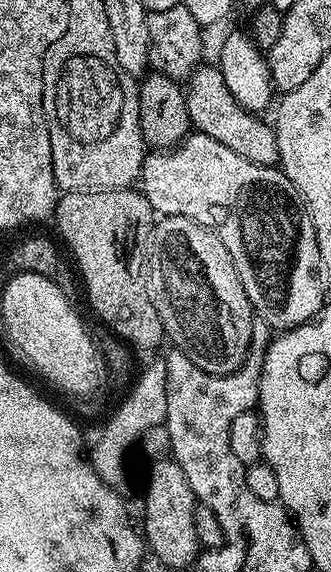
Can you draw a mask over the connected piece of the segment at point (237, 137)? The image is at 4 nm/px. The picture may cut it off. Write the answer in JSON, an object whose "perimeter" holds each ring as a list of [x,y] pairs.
{"perimeter":[[[201,65],[192,72],[186,83],[188,112],[193,128],[206,137],[214,137],[214,141],[222,141],[226,149],[234,149],[246,161],[274,167],[279,164],[278,137],[271,122],[263,123],[259,114],[247,111],[238,101],[234,101],[234,93],[226,89],[226,81],[222,77],[219,66]]]}

